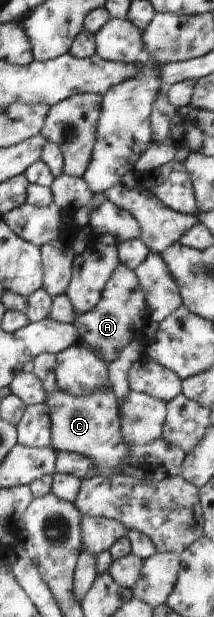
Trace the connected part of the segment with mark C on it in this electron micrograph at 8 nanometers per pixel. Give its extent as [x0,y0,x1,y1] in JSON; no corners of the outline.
[45,384,131,475]

